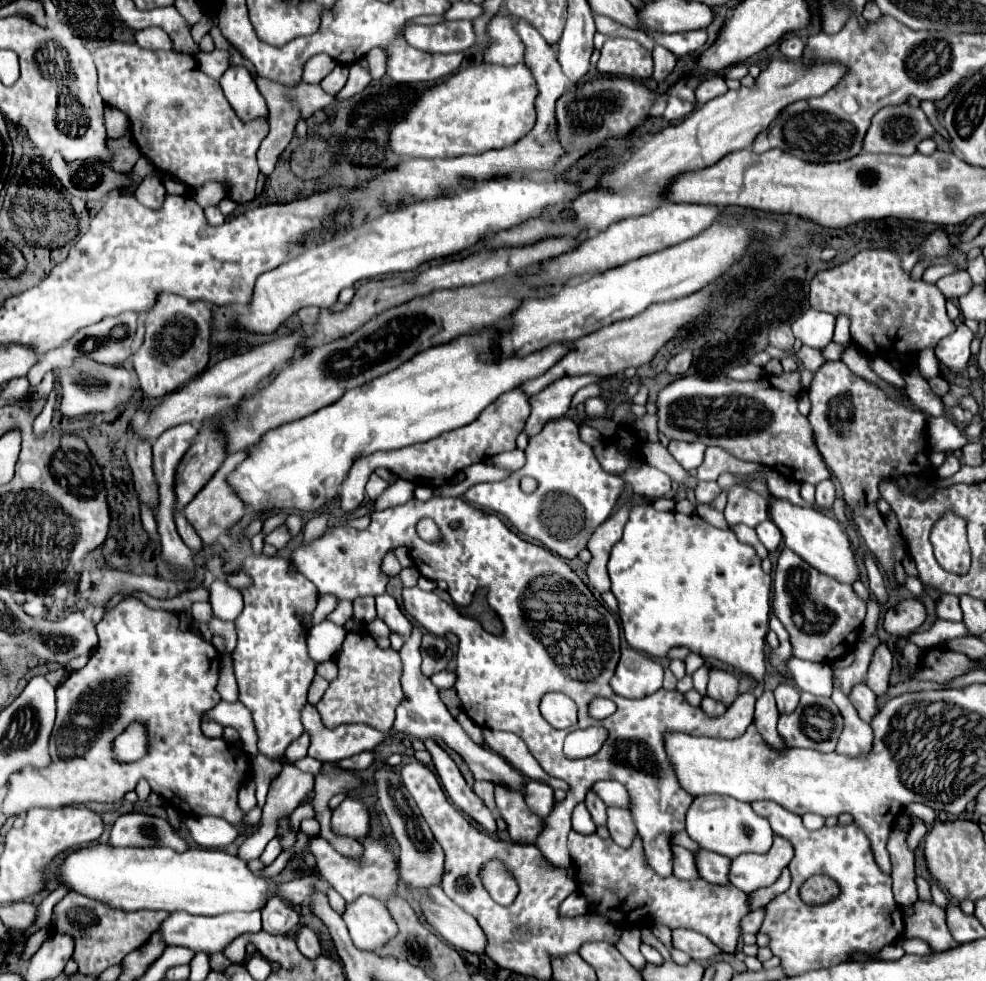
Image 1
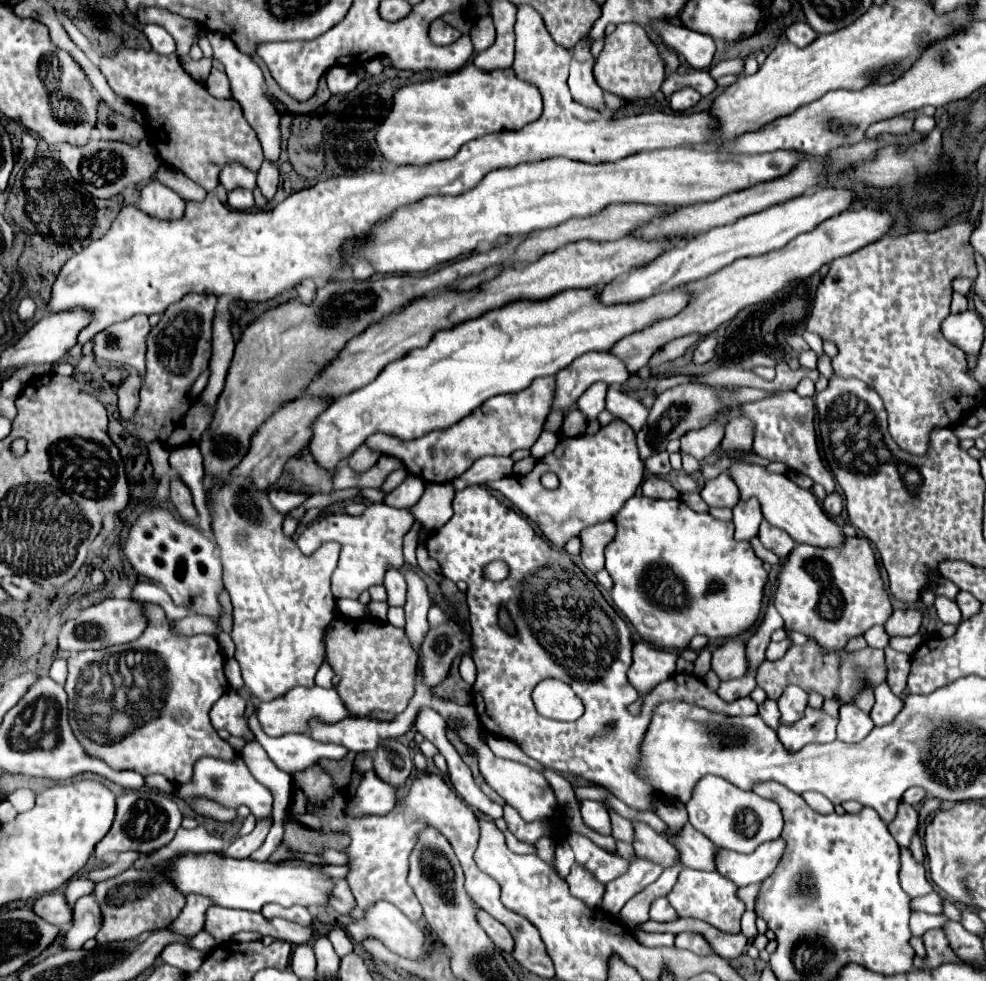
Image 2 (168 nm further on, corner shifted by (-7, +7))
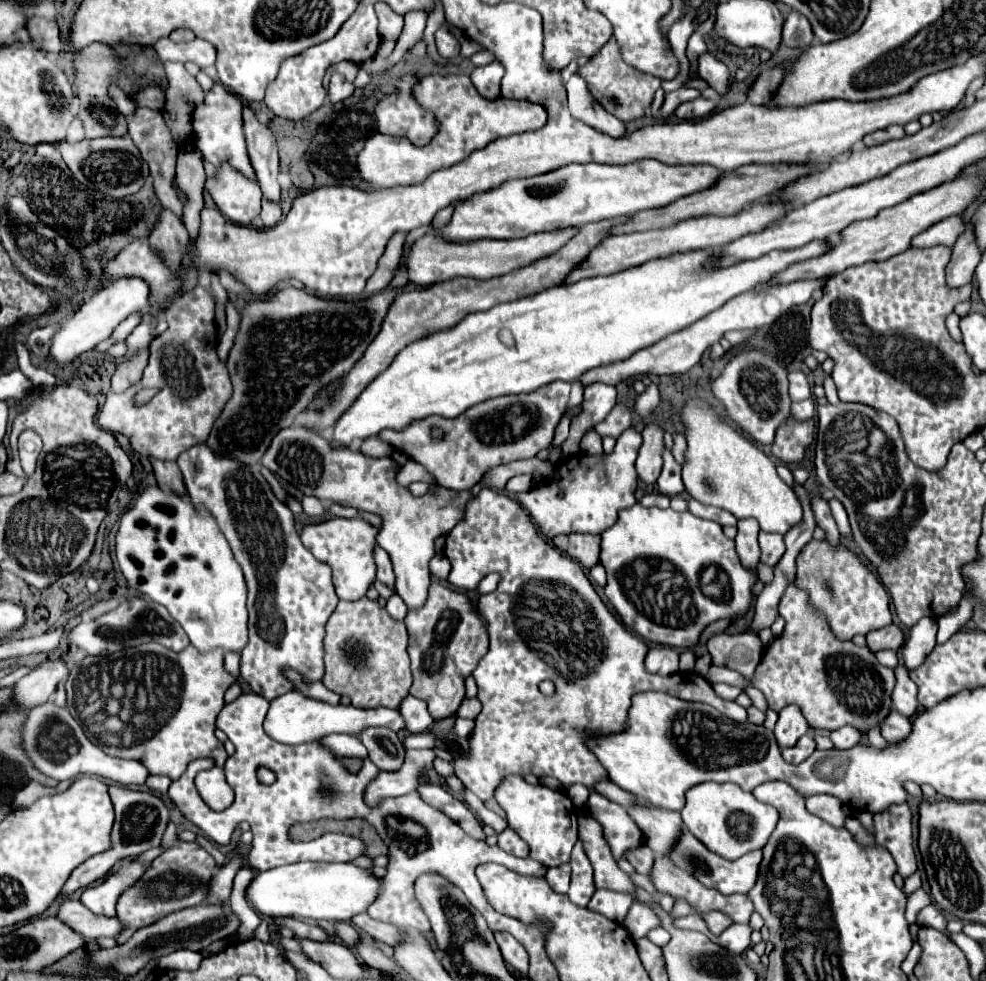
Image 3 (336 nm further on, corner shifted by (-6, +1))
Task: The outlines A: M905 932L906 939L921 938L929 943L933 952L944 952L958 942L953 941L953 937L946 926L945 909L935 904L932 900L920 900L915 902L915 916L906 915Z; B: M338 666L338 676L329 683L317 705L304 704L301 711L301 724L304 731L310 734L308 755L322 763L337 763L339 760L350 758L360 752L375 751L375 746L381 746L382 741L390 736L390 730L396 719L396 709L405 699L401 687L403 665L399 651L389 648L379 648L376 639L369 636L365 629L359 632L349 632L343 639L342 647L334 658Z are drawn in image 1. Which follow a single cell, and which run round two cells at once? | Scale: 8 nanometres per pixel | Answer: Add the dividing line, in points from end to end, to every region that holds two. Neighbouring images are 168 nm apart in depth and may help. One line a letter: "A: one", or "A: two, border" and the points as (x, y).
A: one
B: two, border (315, 705), (316, 712), (327, 727), (359, 722), (378, 729), (386, 736)

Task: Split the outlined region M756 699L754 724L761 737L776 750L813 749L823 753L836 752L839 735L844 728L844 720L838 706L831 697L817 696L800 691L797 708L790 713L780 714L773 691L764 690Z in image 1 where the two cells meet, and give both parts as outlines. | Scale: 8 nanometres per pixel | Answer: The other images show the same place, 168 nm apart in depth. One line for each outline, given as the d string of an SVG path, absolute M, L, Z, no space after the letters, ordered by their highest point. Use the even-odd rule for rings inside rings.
M764 690L763 694L756 699L754 706L754 724L761 737L776 750L788 750L785 740L777 731L779 709L777 709L773 691Z
M800 691L797 708L790 713L780 714L777 731L788 750L813 749L823 753L836 752L839 735L844 728L844 720L838 706L831 697L817 696Z

